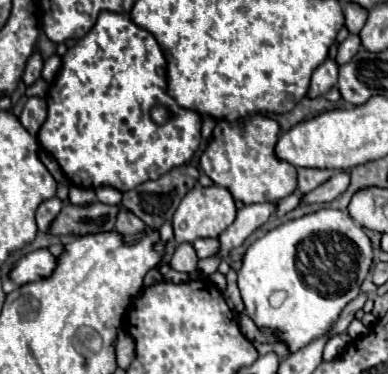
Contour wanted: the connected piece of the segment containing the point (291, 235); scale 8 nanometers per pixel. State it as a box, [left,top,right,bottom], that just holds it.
[238,209,372,353]

